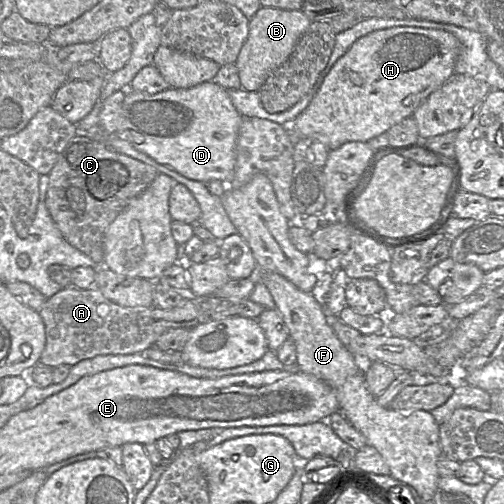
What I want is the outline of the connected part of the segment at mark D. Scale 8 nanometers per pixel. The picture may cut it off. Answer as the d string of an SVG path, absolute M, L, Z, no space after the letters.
M206 81L190 88L168 88L156 94L125 90L121 108L121 133L118 135L158 163L183 176L201 182L220 180L227 185L234 175L238 131L243 116L234 107L227 89Z

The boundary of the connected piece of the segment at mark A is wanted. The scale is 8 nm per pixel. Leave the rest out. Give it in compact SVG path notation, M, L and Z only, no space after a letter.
M65 287L46 299L38 311L45 325L45 347L39 364L50 367L73 366L98 355L134 354L154 346L165 332L176 328L192 329L199 324L231 316L257 319L265 310L262 305L245 299L227 299L215 295L190 296L183 305L171 309L159 307L129 308L106 298L96 288Z

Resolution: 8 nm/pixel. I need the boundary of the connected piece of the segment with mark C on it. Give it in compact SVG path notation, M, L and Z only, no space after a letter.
M74 136L48 173L45 205L63 238L94 262L104 264L107 228L158 174L149 164L116 152L104 143Z

